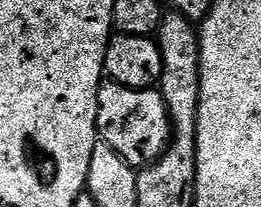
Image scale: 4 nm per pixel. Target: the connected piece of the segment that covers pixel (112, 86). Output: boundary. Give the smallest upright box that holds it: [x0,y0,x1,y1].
[96,81,172,168]

